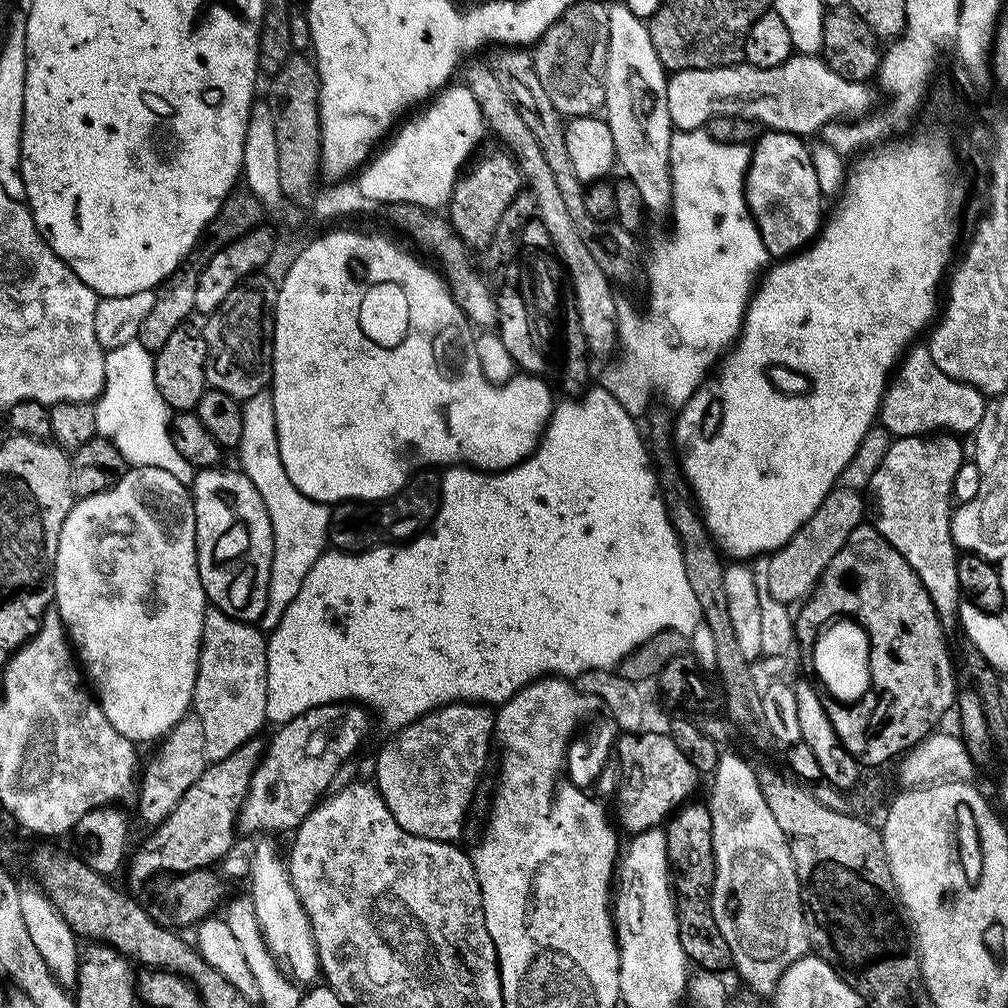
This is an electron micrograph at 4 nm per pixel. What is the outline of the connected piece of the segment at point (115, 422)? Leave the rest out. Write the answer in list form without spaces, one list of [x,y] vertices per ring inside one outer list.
[[[135,339],[126,342],[126,346],[107,349],[104,365],[104,388],[94,404],[97,433],[110,441],[129,465],[166,470],[182,483],[191,485],[194,467],[178,454],[174,442],[170,442],[170,409],[162,394],[158,394],[158,386],[154,382],[153,353]]]

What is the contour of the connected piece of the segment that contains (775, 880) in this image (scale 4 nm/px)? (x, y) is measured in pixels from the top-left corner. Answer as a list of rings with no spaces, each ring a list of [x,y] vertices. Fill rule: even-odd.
[[[728,750],[721,751],[720,761],[716,767],[716,771],[711,773],[712,780],[712,797],[706,800],[708,805],[708,813],[710,814],[710,826],[712,827],[712,841],[714,842],[714,862],[716,863],[716,873],[714,874],[714,882],[712,883],[712,891],[710,893],[710,903],[712,913],[714,914],[714,922],[717,930],[722,934],[722,938],[728,947],[728,955],[731,963],[736,964],[736,972],[753,988],[755,995],[760,998],[771,997],[776,990],[776,983],[782,978],[782,974],[794,962],[798,962],[798,958],[809,955],[810,945],[808,942],[808,931],[806,930],[806,922],[804,921],[804,900],[800,896],[800,883],[798,882],[798,870],[794,870],[794,858],[790,854],[790,846],[786,834],[782,834],[782,826],[778,826],[774,814],[770,810],[770,806],[766,804],[766,798],[760,789],[760,778],[757,769],[752,769],[746,761],[740,756]]]

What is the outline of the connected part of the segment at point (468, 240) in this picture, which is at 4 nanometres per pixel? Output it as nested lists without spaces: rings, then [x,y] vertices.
[[[500,151],[494,153],[493,156],[484,156],[480,161],[477,159],[457,179],[452,198],[446,205],[448,221],[454,226],[458,237],[466,245],[477,244],[480,250],[487,249],[494,229],[498,227],[498,222],[506,211],[506,206],[510,206],[510,202],[514,202],[514,198],[522,191],[519,166],[507,151]]]

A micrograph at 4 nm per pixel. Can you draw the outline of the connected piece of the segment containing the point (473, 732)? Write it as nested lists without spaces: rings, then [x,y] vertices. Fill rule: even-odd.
[[[461,702],[445,704],[427,712],[413,724],[399,729],[397,740],[392,740],[376,756],[376,777],[374,783],[380,789],[380,797],[386,802],[394,822],[415,836],[431,840],[459,841],[464,832],[464,819],[468,816],[468,807],[476,796],[476,787],[488,768],[488,755],[494,745],[494,712],[491,707]]]

